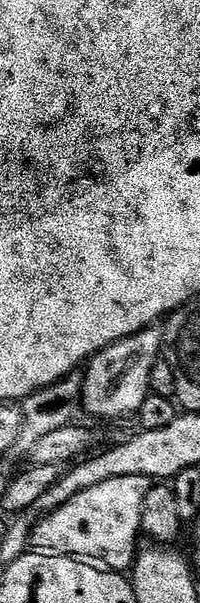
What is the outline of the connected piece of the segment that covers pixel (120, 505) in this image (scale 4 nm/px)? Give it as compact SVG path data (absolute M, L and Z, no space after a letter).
M121 477L73 495L60 509L36 520L29 534L30 548L86 559L112 571L130 570L137 554L135 536L138 538L141 533L141 511L148 488L148 482L142 477Z

